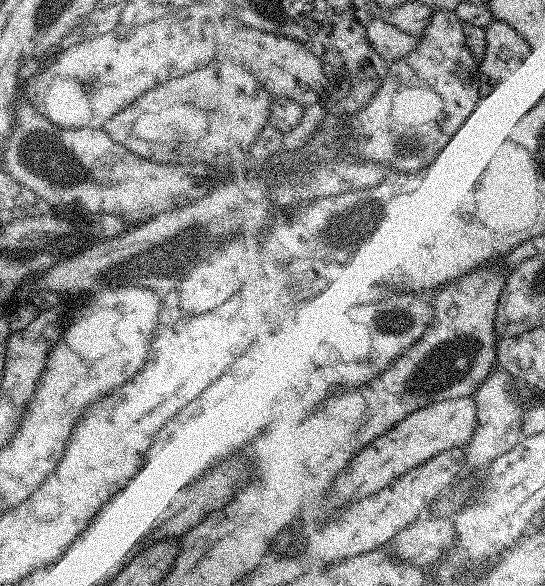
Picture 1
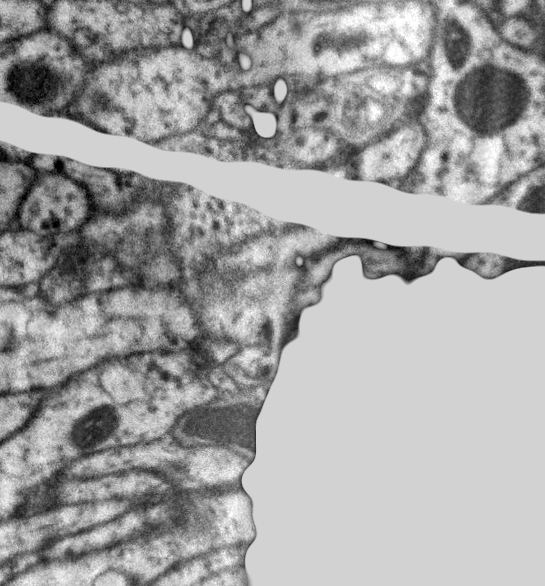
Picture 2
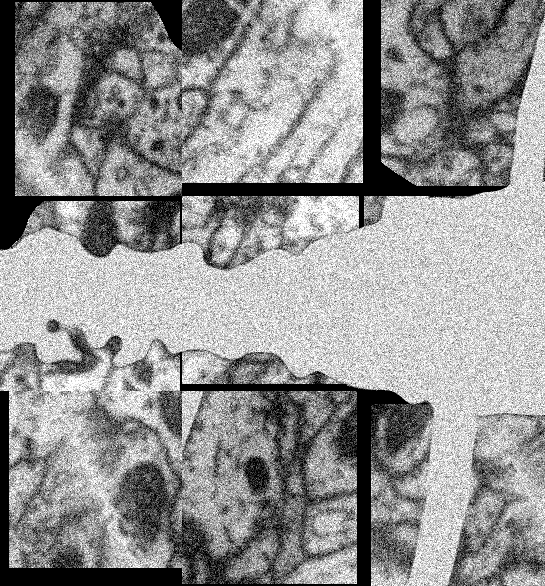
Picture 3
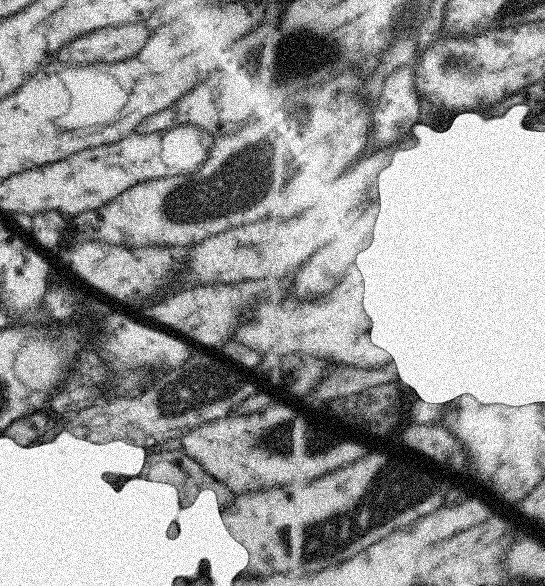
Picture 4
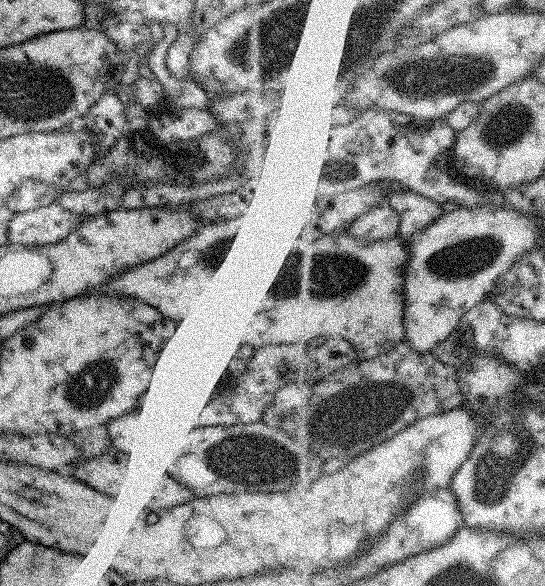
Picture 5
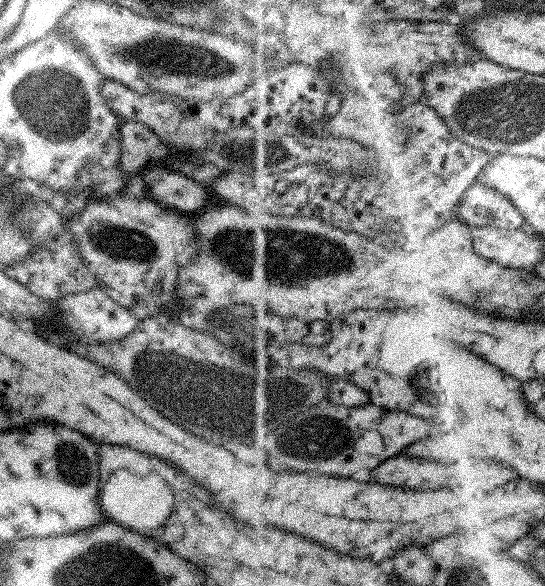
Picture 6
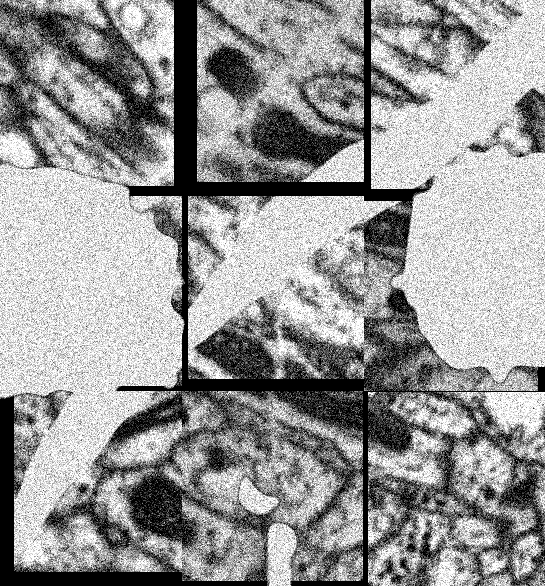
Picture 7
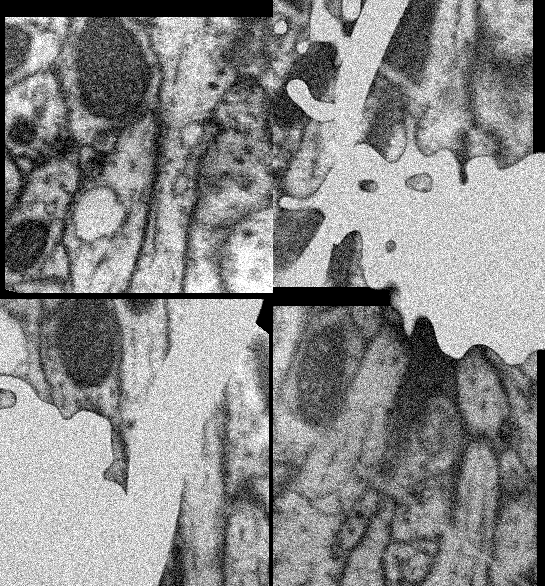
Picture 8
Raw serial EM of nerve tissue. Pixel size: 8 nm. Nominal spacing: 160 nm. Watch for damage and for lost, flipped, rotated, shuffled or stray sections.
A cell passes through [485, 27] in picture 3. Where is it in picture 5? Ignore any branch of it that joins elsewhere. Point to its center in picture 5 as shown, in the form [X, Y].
[49, 225]

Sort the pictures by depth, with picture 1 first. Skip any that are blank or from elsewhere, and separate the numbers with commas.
1, 7, 4, 3, 5, 6, 2, 8

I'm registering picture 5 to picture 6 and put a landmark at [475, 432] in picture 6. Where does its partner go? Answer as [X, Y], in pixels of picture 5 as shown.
[42, 408]

